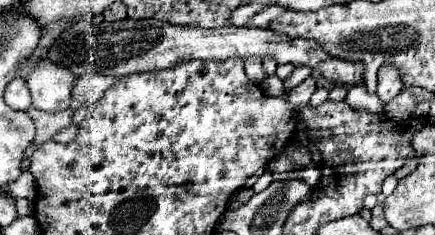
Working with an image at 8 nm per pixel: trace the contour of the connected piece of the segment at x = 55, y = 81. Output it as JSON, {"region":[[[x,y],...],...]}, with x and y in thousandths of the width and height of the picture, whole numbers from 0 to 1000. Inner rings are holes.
{"region":[[[99,268],[62,336],[62,370],[76,413],[76,455],[103,481],[131,481],[159,464],[163,379],[172,328],[149,302],[149,285],[122,285],[122,268]]]}

